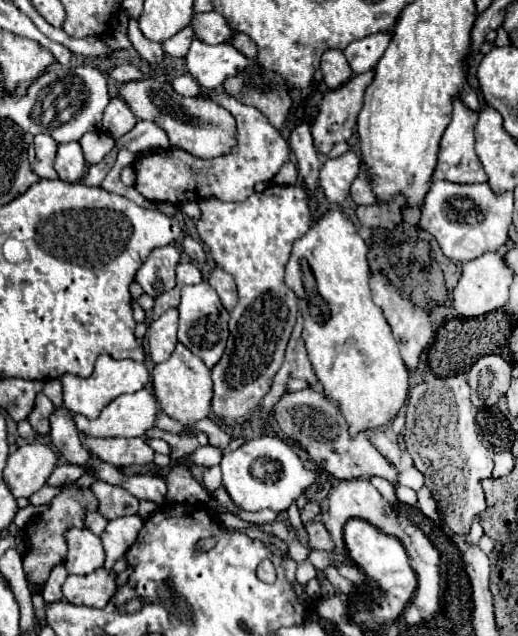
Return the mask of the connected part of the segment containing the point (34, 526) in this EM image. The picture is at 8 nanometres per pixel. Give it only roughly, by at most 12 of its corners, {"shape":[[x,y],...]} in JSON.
{"shape":[[71,485],[23,527],[33,549],[23,557],[31,583],[43,585],[63,563],[63,531],[97,509],[91,489]]}

